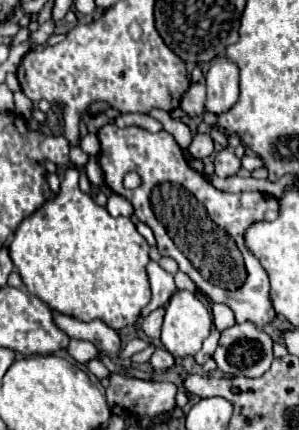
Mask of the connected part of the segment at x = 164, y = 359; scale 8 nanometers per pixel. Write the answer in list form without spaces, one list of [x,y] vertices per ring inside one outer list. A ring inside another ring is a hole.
[[[158,347],[156,353],[150,357],[150,365],[152,365],[156,371],[164,371],[164,369],[168,369],[168,367],[174,365],[174,357],[172,357],[166,349]]]

